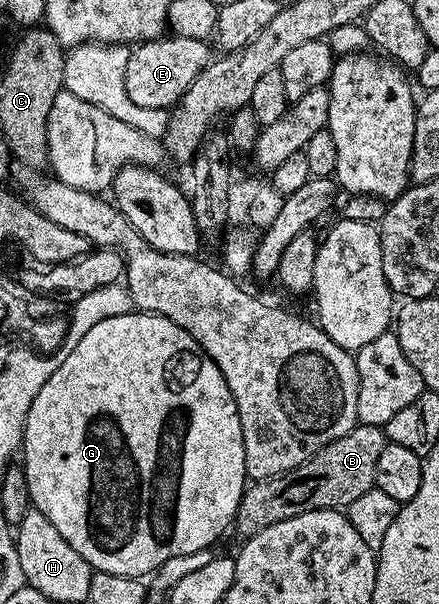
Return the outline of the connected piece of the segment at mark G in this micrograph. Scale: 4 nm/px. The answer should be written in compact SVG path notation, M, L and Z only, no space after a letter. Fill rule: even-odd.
M145 313L108 317L84 333L76 349L68 353L64 365L60 365L60 369L56 369L56 373L44 381L44 389L36 393L36 401L32 401L32 409L28 409L20 455L26 458L24 470L33 510L44 513L44 517L56 525L60 537L64 537L64 541L68 541L68 545L72 545L72 549L76 549L76 553L80 553L80 557L84 557L84 561L88 561L94 571L117 575L146 577L164 565L168 557L180 557L184 553L213 548L213 543L226 530L231 530L240 497L248 486L240 417L236 401L220 369L202 352L201 345L191 335L184 333L184 329L180 329L180 325L159 315Z

